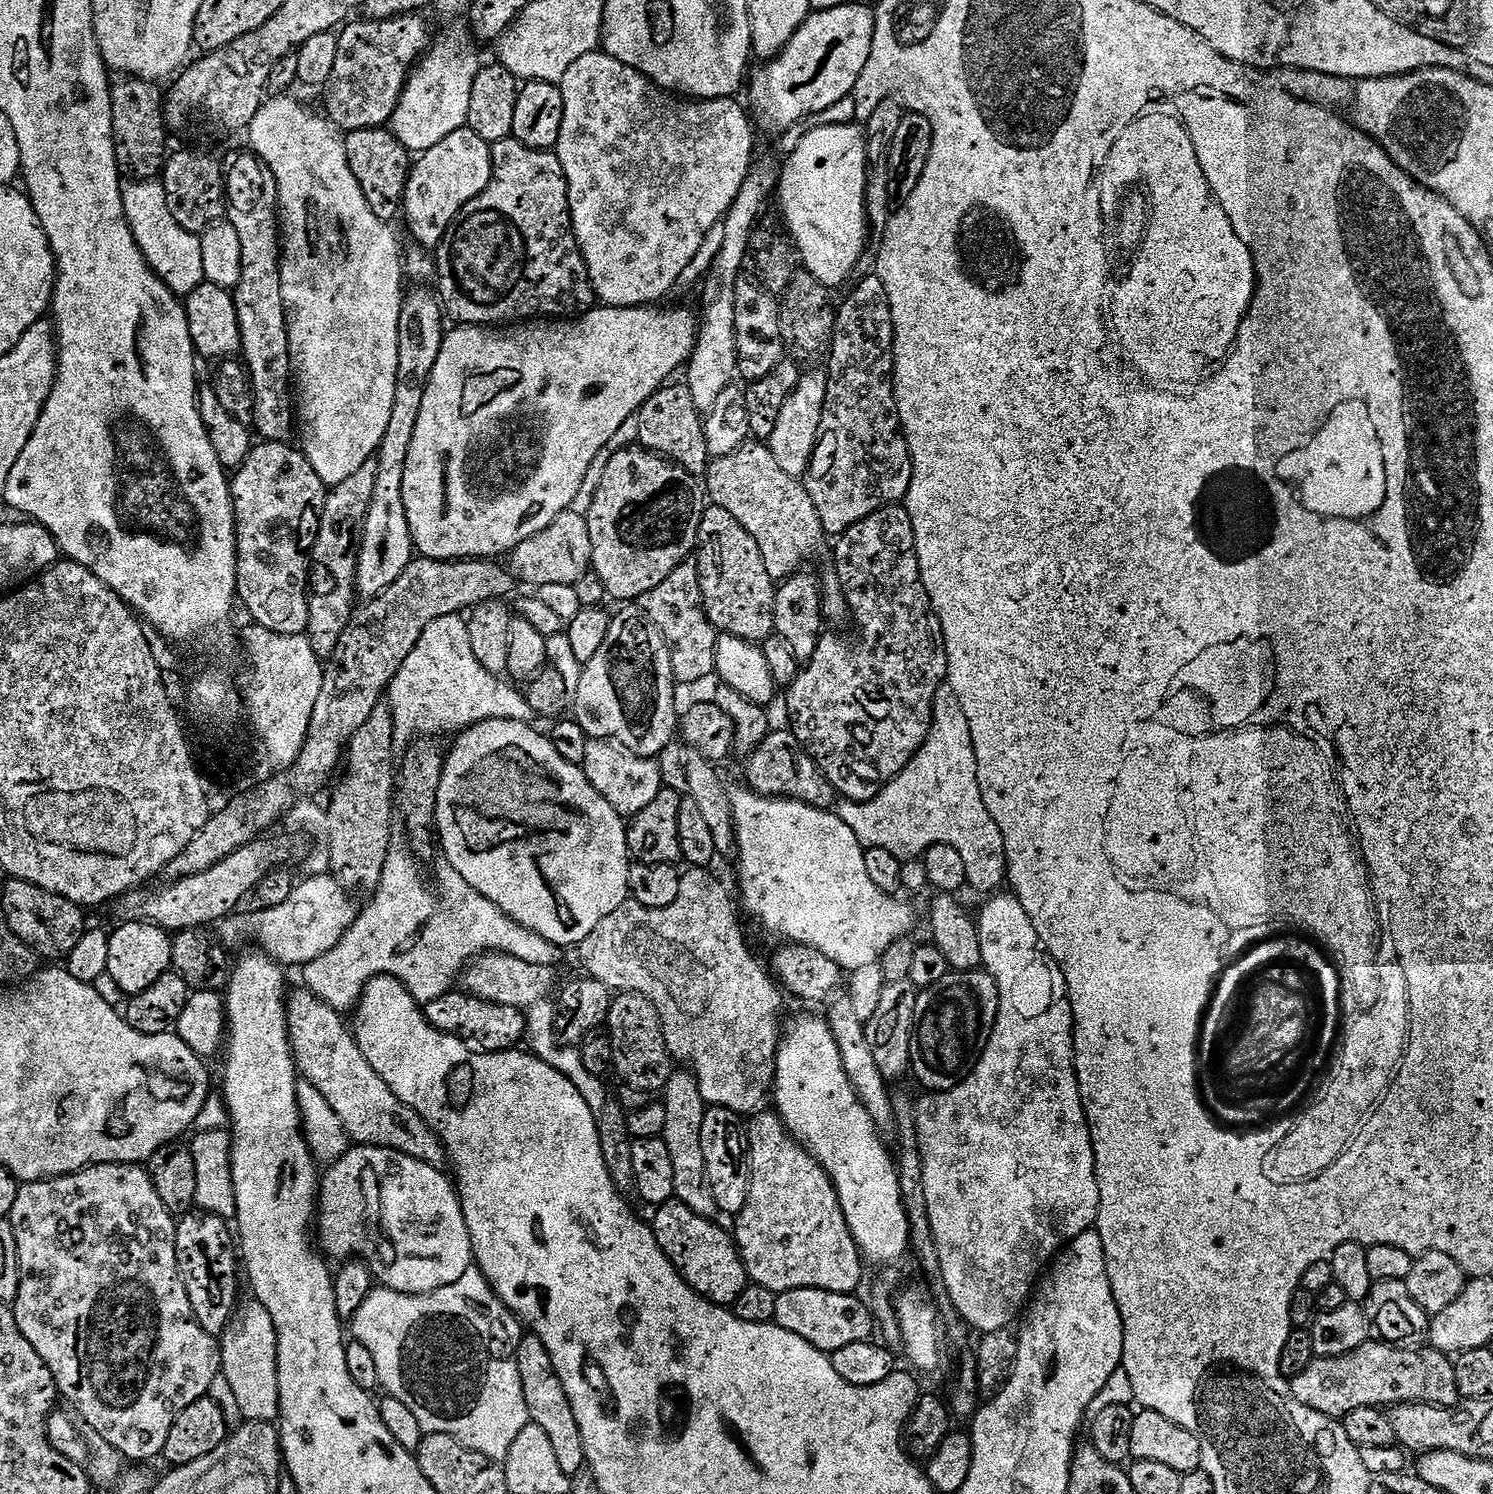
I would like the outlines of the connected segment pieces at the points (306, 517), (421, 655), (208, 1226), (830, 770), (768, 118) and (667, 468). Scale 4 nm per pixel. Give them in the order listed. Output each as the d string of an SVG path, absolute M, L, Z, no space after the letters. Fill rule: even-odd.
M260 442L230 480L232 511L236 514L236 590L239 603L259 627L274 634L302 636L308 630L310 553L320 529L320 513L329 489L314 474L314 466L288 442Z
M457 614L438 618L438 620L440 624L430 622L430 626L426 626L422 638L418 638L414 650L410 650L406 662L402 662L402 666L396 671L396 676L386 689L386 704L392 709L397 745L404 746L408 743L411 745L421 738L434 738L430 736L440 736L443 732L459 734L465 728L470 728L473 724L480 724L484 720L529 723L524 716L520 716L520 704L528 704L527 695L516 686L511 692L508 692L508 686L504 688L505 684L509 682L507 679L503 679L501 684L496 684L500 676L498 675L492 680L497 673L486 670L486 666L482 666L482 662L478 662L478 658L474 658L474 649L470 646L467 619L463 615ZM492 684L496 684L496 688L500 688L500 700L496 700L496 688L492 688ZM476 688L480 688L480 700L488 700L488 704L484 704L484 708L476 708L476 696L472 696L472 692L476 692Z
M203 1210L195 1214L197 1216L188 1216L184 1221L181 1219L176 1225L176 1261L180 1267L180 1281L183 1282L188 1295L188 1306L195 1314L202 1330L220 1338L223 1337L238 1308L238 1303L236 1304L238 1256L235 1251L231 1252L231 1248L234 1248L234 1232L229 1221L223 1216L216 1216Z
M904 506L880 508L874 514L862 518L862 522L850 526L837 539L840 541L836 544L834 574L844 586L851 619L856 619L856 624L860 627L860 641L857 644L847 644L844 640L821 638L811 660L801 667L798 678L786 690L788 712L792 715L791 732L815 758L822 774L826 774L828 781L845 801L872 800L903 771L928 736L935 692L946 680L945 665L941 661L939 664L932 660L936 656L938 640L934 635L932 603L920 580L920 570L904 570L902 564L910 560L898 560L902 556L894 550L890 550L890 556L886 554L886 560L880 562L876 556L870 558L866 556L868 552L862 552L862 548L870 546L858 546L880 542L860 538L898 538L914 534L898 532L908 530L912 525L911 522L906 522L907 512L907 507Z
M849 2L834 9L813 11L792 35L788 45L771 57L765 68L751 73L750 112L755 123L768 132L781 134L826 110L839 99L853 95L870 58L875 25L875 11L864 4Z
M616 450L612 457L607 457L604 465L604 473L602 478L595 485L596 493L592 496L592 505L586 511L586 519L588 529L590 530L590 542L592 543L592 562L590 565L591 571L596 572L596 576L600 579L600 584L613 596L616 600L632 600L639 601L642 594L646 594L650 590L654 590L654 586L658 586L668 575L676 569L680 564L685 563L689 559L688 556L693 555L694 549L697 547L700 538L700 520L704 517L705 501L700 501L700 492L702 496L702 488L698 485L697 477L693 476L685 468L681 468L679 464L674 464L670 460L664 459L663 456L658 456L654 452L647 450L635 450L636 452L628 452L632 450Z

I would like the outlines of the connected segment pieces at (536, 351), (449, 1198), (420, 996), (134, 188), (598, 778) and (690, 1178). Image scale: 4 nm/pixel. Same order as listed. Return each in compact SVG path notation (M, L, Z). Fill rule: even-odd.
M596 306L591 310L585 311L583 314L577 315L572 320L556 320L560 318L540 318L535 322L520 322L515 326L509 327L507 330L493 330L488 326L456 326L445 335L442 342L442 350L438 354L438 362L434 362L434 370L432 376L428 380L426 386L426 394L422 398L422 410L418 414L418 426L414 426L414 442L410 442L410 454L406 454L406 470L402 474L402 502L406 506L406 522L410 526L410 534L412 535L412 543L415 551L426 560L478 560L481 558L500 558L500 555L510 554L522 542L526 542L530 538L534 538L534 534L542 534L542 530L546 530L546 526L550 526L550 522L554 522L554 518L558 518L563 512L569 511L573 507L572 504L580 496L584 484L588 480L588 472L592 468L595 460L601 459L604 447L615 441L618 430L622 430L637 415L640 407L651 398L651 396L664 387L673 379L672 376L676 371L683 369L692 357L692 352L696 348L696 340L698 333L698 316L691 312L688 308L664 308L660 306L641 306L639 308L610 308L607 306Z
M362 1144L349 1147L348 1151L345 1152L339 1160L331 1161L329 1168L332 1169L330 1169L325 1176L323 1173L322 1179L318 1184L318 1232L320 1228L320 1240L318 1236L318 1244L329 1257L359 1258L363 1260L365 1264L371 1266L373 1277L375 1277L383 1287L392 1288L395 1292L411 1292L414 1296L422 1294L423 1292L433 1292L442 1286L450 1286L454 1282L458 1282L458 1278L462 1278L462 1274L466 1274L468 1268L473 1267L472 1239L468 1233L464 1211L460 1205L460 1197L457 1189L454 1187L453 1181L449 1179L449 1177L448 1181L447 1178L440 1173L441 1169L437 1167L437 1165L427 1164L418 1158L414 1158L410 1154L402 1154L393 1148L376 1148L373 1144ZM380 1235L384 1235L385 1238L388 1239L389 1246L396 1251L396 1264L374 1263L376 1260L376 1236Z
M389 852L380 884L374 890L373 896L376 897L362 908L355 922L358 932L360 928L361 936L356 940L353 931L347 932L338 942L338 946L334 946L334 950L322 954L322 958L314 958L314 962L303 965L303 987L313 992L322 1002L326 1002L326 1006L341 1014L351 1013L360 1003L364 987L375 976L393 976L415 998L416 1003L423 1006L448 993L450 988L449 985L444 985L445 982L455 977L457 979L477 956L496 952L503 956L519 958L522 962L548 967L556 966L556 963L566 956L565 951L556 944L548 943L540 935L526 930L488 899L483 898L482 894L466 882L466 878L458 874L458 870L441 866L436 872L436 881L428 885L423 870L419 868L419 862L413 861L413 853L408 852ZM428 935L442 935L442 944L428 944Z
M159 179L128 180L121 183L120 189L124 213L144 261L177 297L188 297L196 287L205 283L200 236L174 222L174 214L170 214L170 206L166 206L166 190Z
M589 739L582 767L594 790L598 790L598 794L602 794L602 798L614 806L616 813L625 818L646 810L646 806L658 798L662 787L662 769L655 759L636 756L610 740Z
M691 1073L676 1074L669 1078L662 1097L666 1110L666 1130L662 1138L670 1150L671 1161L674 1162L675 1199L690 1206L699 1216L712 1218L717 1215L718 1209L712 1188L708 1185L708 1163L700 1145L700 1135L706 1119L706 1105L701 1089L695 1075Z

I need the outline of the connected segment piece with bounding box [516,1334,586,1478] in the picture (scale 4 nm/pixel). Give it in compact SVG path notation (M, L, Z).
M535 1334L525 1335L516 1351L516 1361L518 1374L522 1378L522 1394L526 1398L529 1421L546 1430L546 1438L550 1438L550 1446L554 1446L554 1454L558 1458L558 1466L562 1466L562 1474L573 1478L579 1477L579 1472L583 1473L586 1468L582 1434L574 1418L570 1398L554 1370L554 1362L546 1346Z

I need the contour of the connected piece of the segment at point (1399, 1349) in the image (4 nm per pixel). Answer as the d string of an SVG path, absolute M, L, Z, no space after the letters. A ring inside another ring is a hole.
M1369 1340L1362 1346L1358 1346L1358 1350L1351 1351L1350 1354L1319 1357L1313 1360L1310 1366L1306 1366L1306 1370L1302 1370L1302 1374L1291 1377L1292 1399L1304 1408L1308 1408L1312 1412L1320 1413L1321 1417L1324 1418L1328 1418L1328 1416L1337 1416L1337 1418L1340 1418L1356 1409L1385 1406L1384 1404L1388 1404L1387 1406L1395 1406L1401 1403L1425 1403L1435 1404L1441 1407L1457 1407L1462 1397L1457 1388L1457 1372L1453 1359L1447 1353L1442 1353L1434 1347L1426 1346L1424 1348L1424 1350L1406 1350L1407 1347L1404 1346L1391 1345L1381 1340Z

